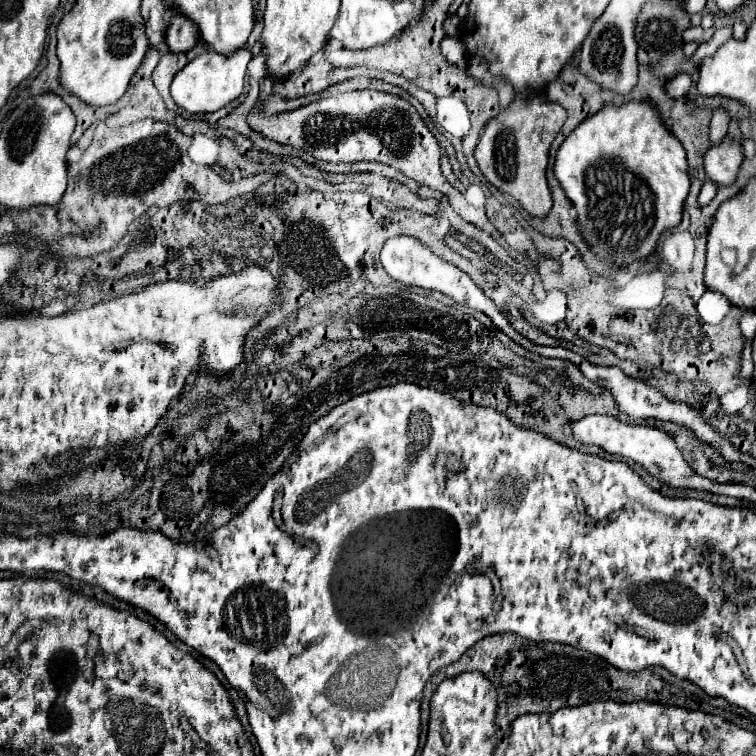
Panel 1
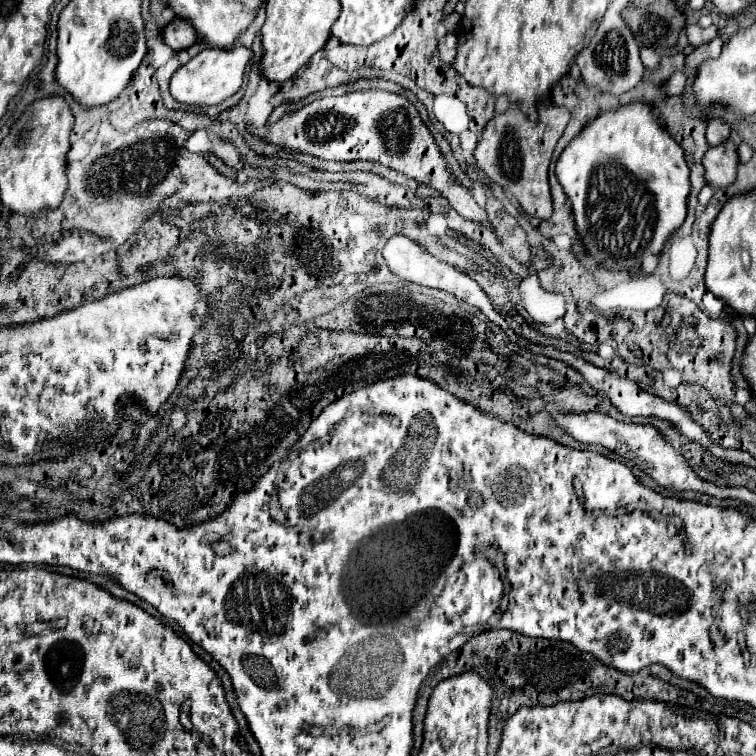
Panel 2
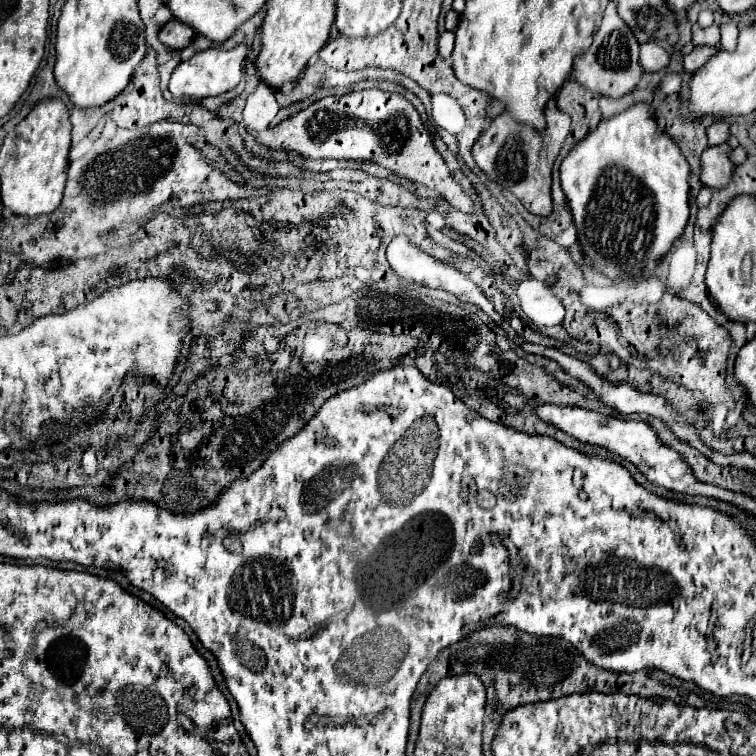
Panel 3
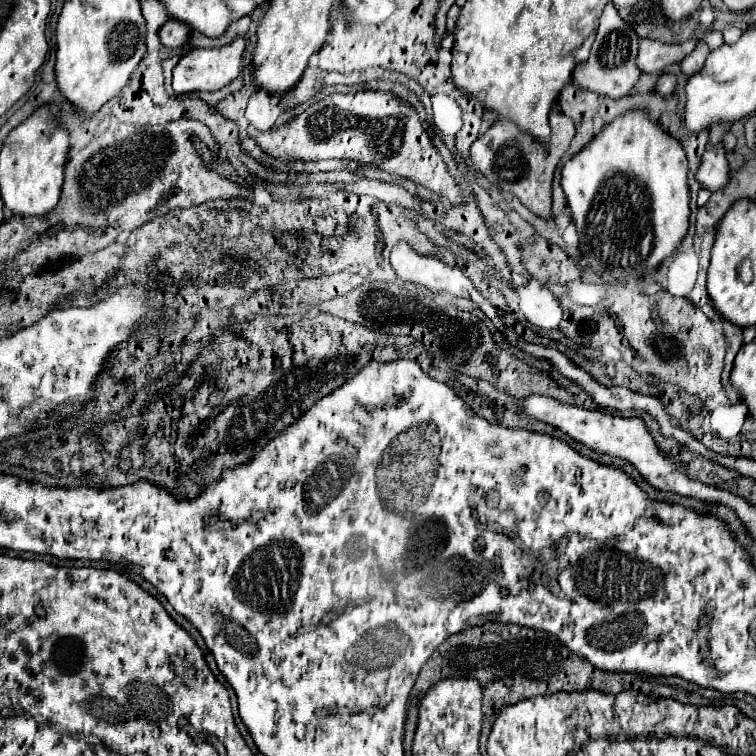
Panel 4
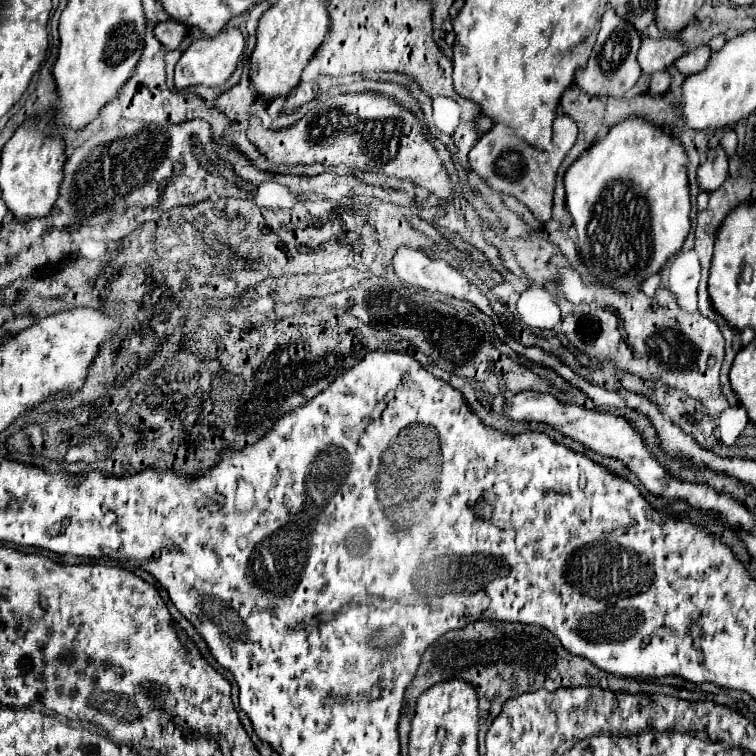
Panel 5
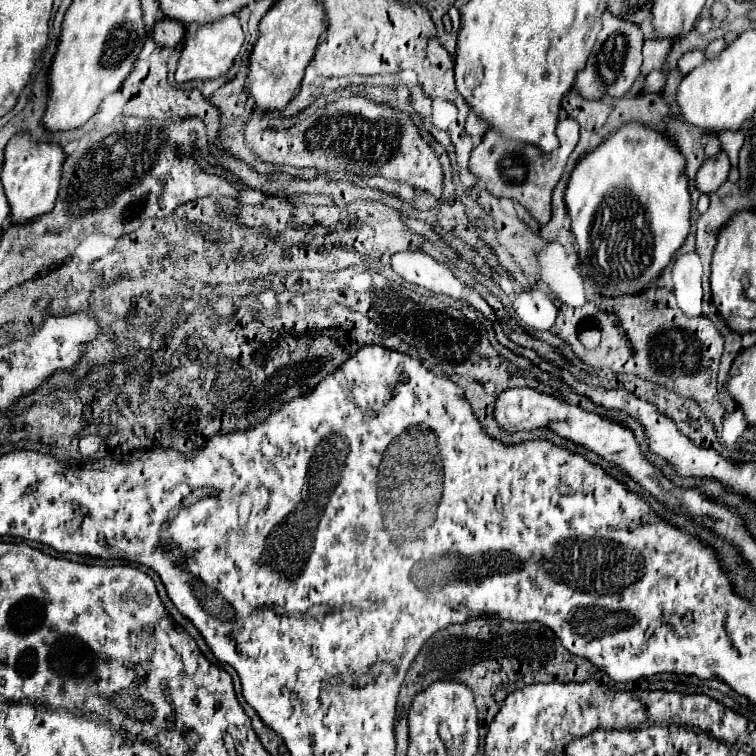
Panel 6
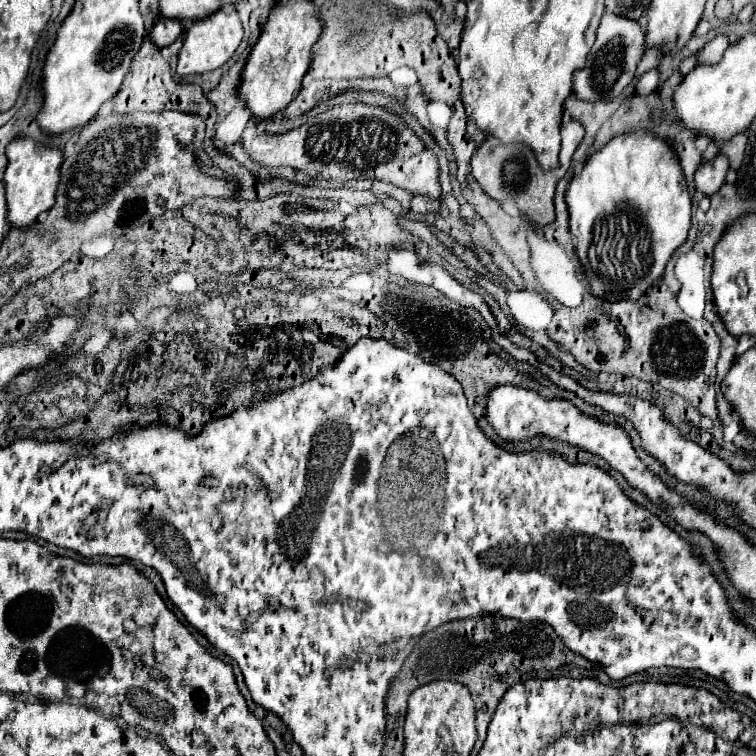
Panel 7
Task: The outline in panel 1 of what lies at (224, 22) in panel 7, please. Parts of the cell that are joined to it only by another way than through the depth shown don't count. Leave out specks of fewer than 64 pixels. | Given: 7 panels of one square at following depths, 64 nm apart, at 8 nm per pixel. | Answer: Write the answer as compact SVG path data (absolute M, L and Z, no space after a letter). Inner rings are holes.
M242 48L232 52L232 56L218 54L214 50L208 50L200 56L196 56L192 62L188 62L172 80L170 84L170 94L174 102L188 110L190 114L206 114L206 112L216 112L218 108L226 106L228 102L236 100L242 94L244 86L244 74L246 66L252 60L252 52Z

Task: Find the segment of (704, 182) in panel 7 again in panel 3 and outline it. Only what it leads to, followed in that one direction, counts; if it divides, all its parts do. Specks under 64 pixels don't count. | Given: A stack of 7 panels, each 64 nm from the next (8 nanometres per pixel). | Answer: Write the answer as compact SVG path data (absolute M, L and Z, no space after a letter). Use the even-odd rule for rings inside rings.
M718 144L710 146L702 154L702 170L700 170L700 180L704 186L716 190L724 188L734 172L734 164L730 162L730 146L728 144Z

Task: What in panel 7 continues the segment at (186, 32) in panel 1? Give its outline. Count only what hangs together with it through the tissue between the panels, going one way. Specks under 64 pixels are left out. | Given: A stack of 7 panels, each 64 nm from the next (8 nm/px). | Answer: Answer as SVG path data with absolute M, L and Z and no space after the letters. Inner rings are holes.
M158 18L152 32L150 32L150 40L158 46L158 48L164 48L164 46L170 46L180 34L182 34L182 24L180 20L170 20L170 18Z

